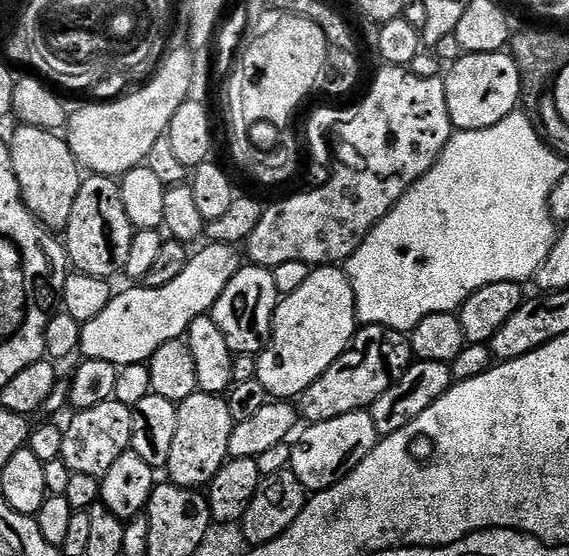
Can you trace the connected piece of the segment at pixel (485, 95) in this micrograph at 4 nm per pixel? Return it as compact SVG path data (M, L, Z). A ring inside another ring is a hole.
M509 53L467 54L445 71L448 116L455 131L483 130L500 124L507 116L519 109L518 97L524 94L520 84L520 72Z

